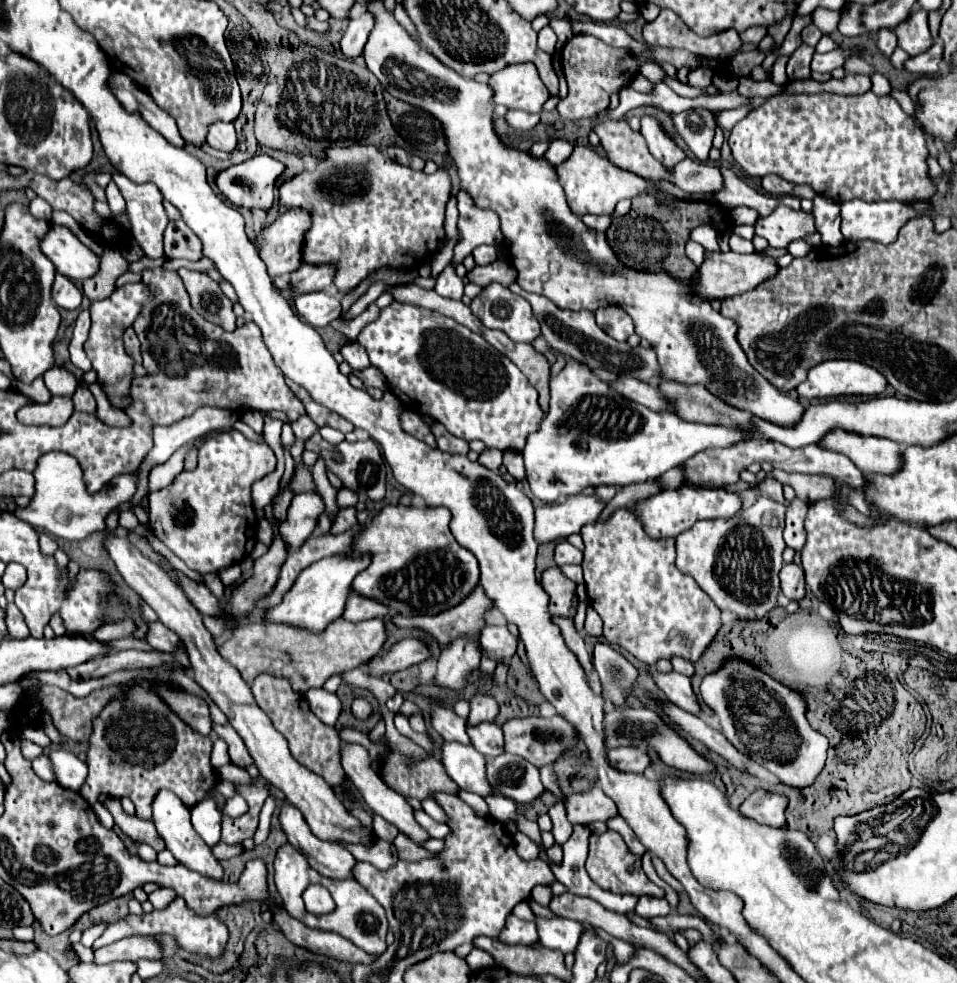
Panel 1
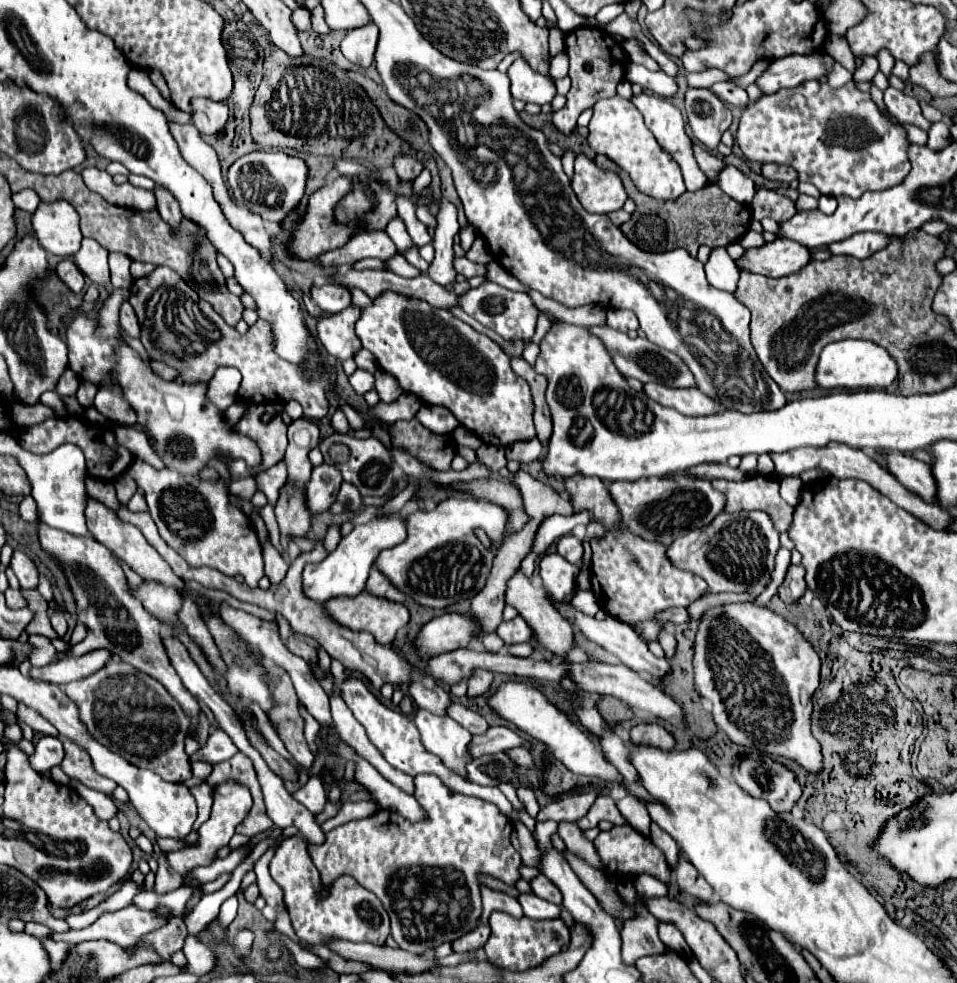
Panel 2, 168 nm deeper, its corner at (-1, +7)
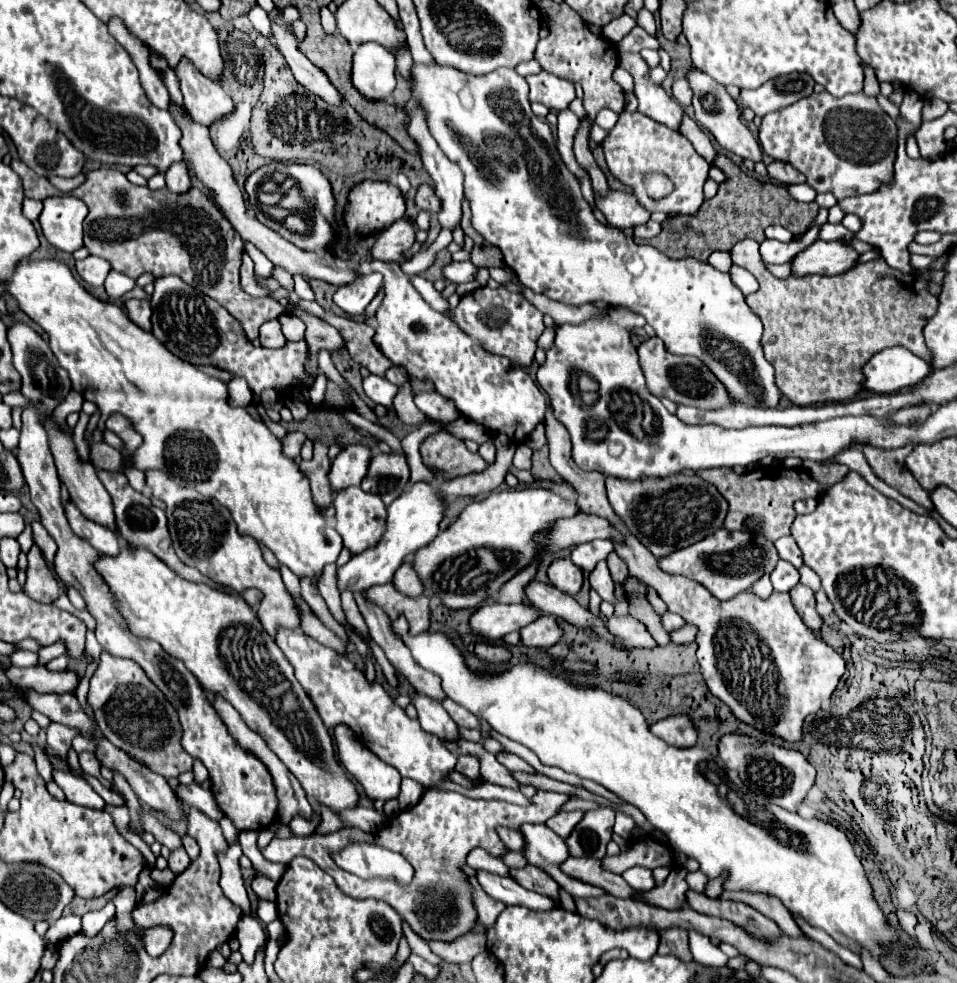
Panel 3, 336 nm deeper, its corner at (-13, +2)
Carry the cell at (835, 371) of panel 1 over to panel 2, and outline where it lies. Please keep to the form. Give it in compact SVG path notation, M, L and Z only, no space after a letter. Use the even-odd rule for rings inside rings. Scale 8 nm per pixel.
M838 341L824 347L816 365L816 385L820 389L884 389L896 379L896 363L876 343L870 341Z

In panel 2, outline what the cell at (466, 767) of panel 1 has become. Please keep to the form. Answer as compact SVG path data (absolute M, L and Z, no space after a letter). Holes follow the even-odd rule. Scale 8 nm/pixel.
M416 709L414 725L420 731L424 747L438 755L448 769L464 777L468 763L472 763L472 755L468 751L472 735L464 731L464 727L460 727L460 723L454 719L438 717L424 709Z

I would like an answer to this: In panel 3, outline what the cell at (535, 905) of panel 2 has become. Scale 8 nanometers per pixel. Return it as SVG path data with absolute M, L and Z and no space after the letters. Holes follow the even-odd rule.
M480 870L476 874L476 878L488 896L504 902L506 906L518 904L518 906L526 906L526 908L542 910L542 912L556 906L556 902L552 898L542 896L538 892L532 892L532 890L526 890L508 876L498 876L498 874L490 874L490 872Z

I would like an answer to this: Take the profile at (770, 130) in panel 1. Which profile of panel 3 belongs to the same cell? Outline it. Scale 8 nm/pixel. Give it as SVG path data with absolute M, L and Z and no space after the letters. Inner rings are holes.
M822 92L798 100L796 104L784 110L766 114L762 118L760 144L762 150L774 160L782 160L796 166L816 192L832 192L838 200L844 200L848 196L862 196L876 192L884 182L892 178L892 164L896 158L898 136L896 136L896 122L880 108L876 98L870 98L864 92L848 94L842 98L834 98L828 92Z

